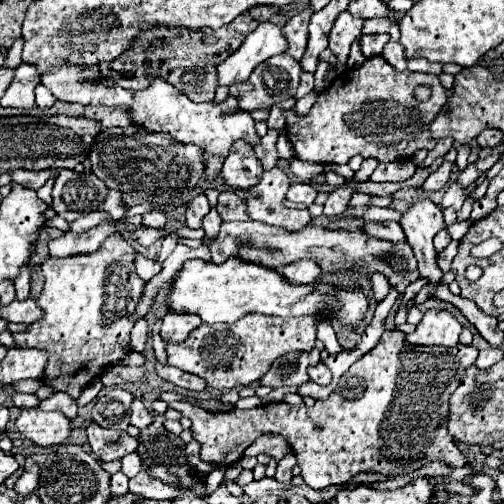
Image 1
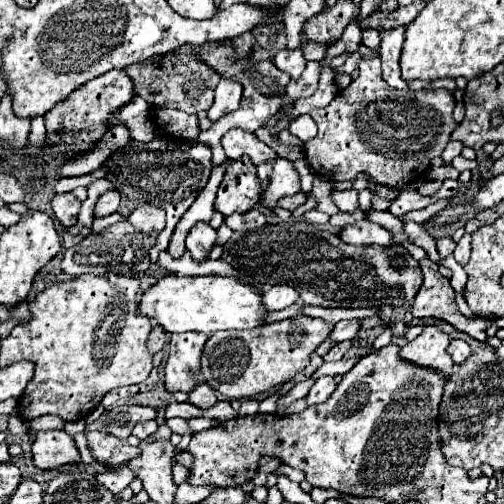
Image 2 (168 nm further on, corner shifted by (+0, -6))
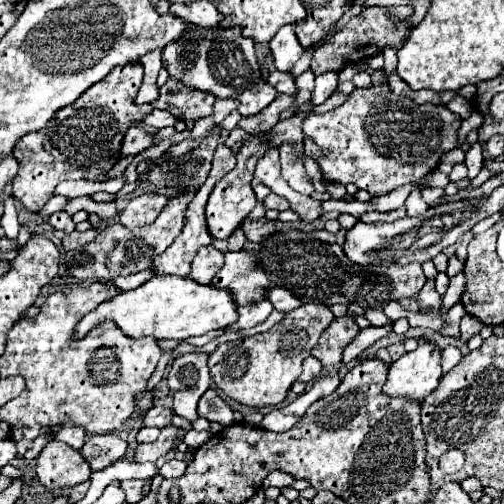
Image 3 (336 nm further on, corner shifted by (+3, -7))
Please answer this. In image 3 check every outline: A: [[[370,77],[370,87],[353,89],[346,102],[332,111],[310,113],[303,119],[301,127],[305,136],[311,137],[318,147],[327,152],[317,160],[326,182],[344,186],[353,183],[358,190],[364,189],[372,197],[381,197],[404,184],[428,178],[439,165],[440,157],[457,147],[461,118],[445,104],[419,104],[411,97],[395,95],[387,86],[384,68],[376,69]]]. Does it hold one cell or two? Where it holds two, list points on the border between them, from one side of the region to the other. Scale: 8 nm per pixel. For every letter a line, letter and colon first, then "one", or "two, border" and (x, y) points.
A: one

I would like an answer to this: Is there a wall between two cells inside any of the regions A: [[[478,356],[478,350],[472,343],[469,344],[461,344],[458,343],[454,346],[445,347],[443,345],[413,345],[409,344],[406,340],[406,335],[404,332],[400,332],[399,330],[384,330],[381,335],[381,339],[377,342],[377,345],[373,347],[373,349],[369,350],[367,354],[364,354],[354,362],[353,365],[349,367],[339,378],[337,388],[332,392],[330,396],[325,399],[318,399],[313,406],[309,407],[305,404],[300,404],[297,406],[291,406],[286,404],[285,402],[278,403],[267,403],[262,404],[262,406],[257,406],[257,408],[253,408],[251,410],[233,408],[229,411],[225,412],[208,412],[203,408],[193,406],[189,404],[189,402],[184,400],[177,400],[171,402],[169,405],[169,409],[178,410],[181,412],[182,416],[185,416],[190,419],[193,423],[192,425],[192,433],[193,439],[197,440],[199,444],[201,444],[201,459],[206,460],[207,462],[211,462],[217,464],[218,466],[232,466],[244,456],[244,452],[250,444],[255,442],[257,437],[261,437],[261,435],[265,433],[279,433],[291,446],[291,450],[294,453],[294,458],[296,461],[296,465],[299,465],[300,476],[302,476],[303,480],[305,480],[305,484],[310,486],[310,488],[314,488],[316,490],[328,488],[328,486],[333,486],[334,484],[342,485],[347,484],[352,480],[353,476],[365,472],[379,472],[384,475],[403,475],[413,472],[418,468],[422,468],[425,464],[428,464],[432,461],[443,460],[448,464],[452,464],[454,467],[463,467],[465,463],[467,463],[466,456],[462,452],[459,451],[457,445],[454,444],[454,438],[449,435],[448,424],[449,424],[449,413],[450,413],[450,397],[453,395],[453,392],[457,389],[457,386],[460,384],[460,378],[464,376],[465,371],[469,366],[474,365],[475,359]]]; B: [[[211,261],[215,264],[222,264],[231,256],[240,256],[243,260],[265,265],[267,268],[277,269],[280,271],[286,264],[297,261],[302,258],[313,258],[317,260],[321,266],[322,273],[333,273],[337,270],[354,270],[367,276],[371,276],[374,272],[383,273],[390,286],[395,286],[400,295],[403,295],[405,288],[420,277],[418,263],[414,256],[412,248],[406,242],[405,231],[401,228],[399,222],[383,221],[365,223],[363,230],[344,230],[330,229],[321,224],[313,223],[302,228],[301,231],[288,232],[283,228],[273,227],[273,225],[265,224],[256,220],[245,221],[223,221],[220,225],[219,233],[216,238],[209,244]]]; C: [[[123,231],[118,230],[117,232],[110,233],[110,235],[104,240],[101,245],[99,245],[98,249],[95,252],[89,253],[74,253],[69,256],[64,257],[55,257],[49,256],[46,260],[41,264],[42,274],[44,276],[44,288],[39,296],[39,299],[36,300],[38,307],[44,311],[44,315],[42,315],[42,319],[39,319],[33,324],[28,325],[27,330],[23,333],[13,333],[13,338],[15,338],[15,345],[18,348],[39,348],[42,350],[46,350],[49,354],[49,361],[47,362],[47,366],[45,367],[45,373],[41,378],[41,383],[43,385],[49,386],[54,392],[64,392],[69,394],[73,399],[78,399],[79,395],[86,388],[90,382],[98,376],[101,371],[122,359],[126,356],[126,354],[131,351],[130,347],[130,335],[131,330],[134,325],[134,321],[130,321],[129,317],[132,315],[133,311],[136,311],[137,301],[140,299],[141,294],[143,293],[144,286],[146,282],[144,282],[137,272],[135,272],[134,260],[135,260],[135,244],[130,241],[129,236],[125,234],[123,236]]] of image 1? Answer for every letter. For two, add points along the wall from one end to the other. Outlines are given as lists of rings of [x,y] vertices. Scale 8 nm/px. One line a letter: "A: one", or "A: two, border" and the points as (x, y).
A: one
B: two, border (362, 231), (368, 235), (393, 243), (405, 241)
C: one

